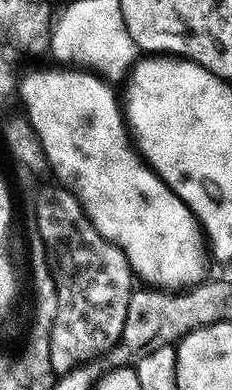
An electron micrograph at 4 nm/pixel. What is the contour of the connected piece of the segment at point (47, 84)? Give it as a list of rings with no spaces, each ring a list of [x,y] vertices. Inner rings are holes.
[[[77,66],[38,68],[21,77],[17,95],[26,107],[24,116],[50,163],[55,181],[61,182],[82,204],[86,216],[108,242],[118,245],[128,258],[135,277],[145,285],[167,290],[185,290],[207,279],[208,248],[202,245],[204,233],[192,210],[151,170],[136,151],[126,127],[120,96],[113,92],[111,81]]]

